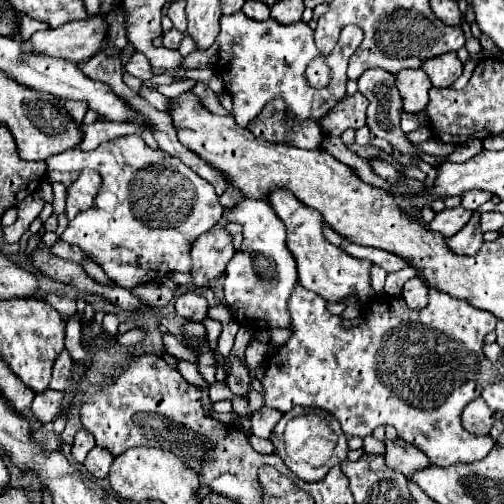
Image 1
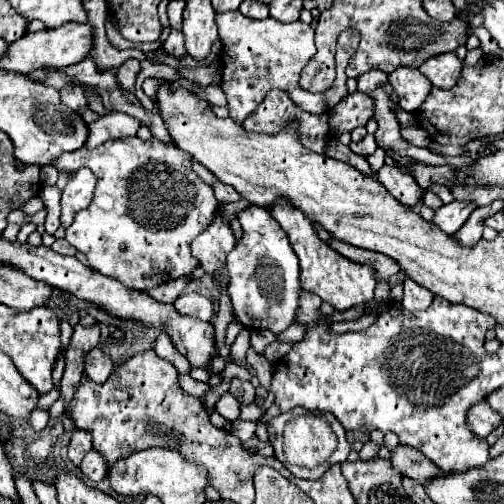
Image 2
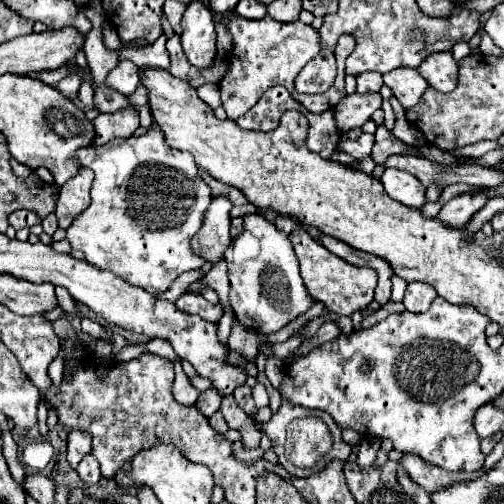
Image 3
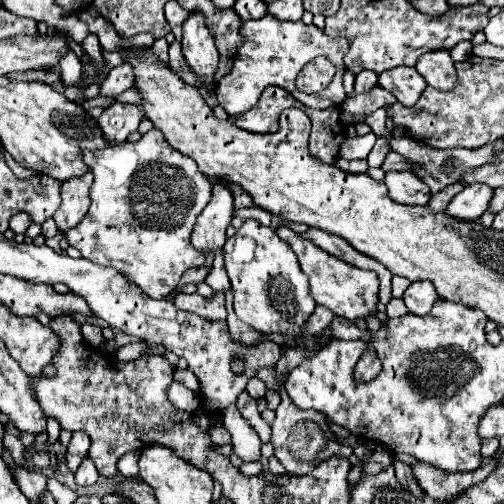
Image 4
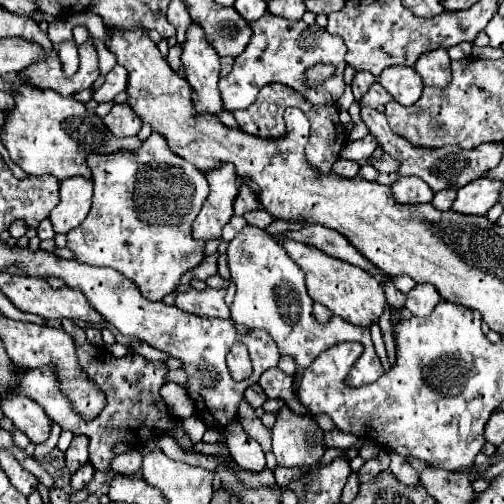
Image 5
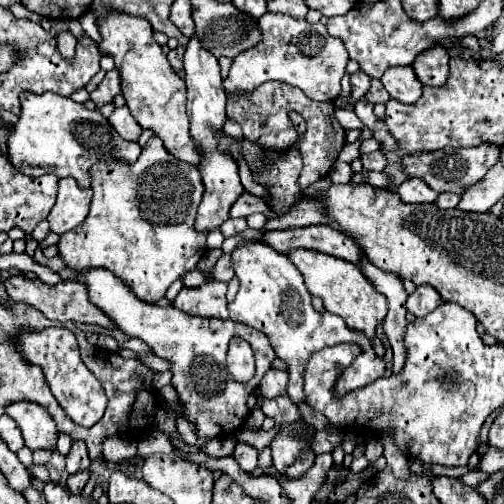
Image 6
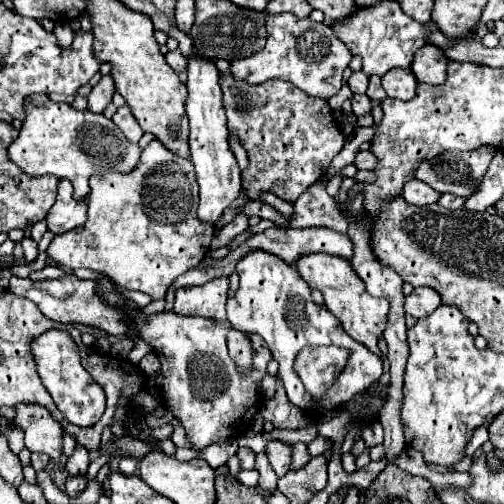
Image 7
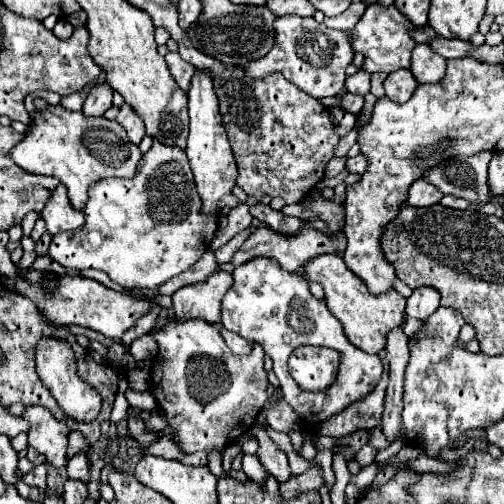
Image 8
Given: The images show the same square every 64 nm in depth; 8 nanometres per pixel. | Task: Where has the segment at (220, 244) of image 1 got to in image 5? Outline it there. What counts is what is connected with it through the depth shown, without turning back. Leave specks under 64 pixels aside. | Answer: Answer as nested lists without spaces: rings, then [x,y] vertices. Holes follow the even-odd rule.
[[[222,164],[212,172],[206,172],[210,184],[210,196],[194,220],[192,238],[210,242],[222,236],[222,228],[230,222],[234,210],[234,198],[238,192],[238,180],[232,164]]]

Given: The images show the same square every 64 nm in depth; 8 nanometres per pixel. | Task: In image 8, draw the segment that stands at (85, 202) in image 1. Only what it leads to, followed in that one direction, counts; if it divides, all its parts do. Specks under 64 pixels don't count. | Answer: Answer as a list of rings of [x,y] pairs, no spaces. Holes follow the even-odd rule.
[[[60,184],[52,194],[52,200],[48,208],[44,208],[42,218],[46,220],[46,228],[52,236],[64,230],[76,230],[84,226],[84,212],[72,208],[68,198],[68,188],[64,184]]]

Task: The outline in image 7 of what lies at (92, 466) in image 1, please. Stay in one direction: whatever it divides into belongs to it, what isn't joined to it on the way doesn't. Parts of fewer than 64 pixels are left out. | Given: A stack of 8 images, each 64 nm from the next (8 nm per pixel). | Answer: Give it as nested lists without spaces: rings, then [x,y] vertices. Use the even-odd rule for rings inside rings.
[[[70,476],[70,478],[66,480],[64,492],[74,498],[74,496],[78,496],[78,494],[86,488],[86,484],[88,484],[88,478],[86,478],[86,476]]]

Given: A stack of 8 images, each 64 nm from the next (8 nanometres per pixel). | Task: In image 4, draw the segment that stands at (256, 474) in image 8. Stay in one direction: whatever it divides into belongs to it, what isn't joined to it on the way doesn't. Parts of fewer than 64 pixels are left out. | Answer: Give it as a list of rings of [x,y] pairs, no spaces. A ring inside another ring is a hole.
[[[230,404],[228,408],[224,408],[222,412],[222,420],[224,420],[224,426],[226,430],[232,434],[232,446],[234,446],[234,452],[244,460],[244,462],[250,462],[250,460],[258,460],[260,458],[260,438],[256,434],[256,430],[248,424],[248,420],[240,414],[240,410],[236,408],[236,404]]]

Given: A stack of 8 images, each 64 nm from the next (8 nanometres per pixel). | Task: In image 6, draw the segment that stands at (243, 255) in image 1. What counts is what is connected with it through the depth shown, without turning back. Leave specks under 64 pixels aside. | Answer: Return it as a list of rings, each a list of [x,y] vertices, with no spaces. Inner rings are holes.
[[[246,240],[232,252],[232,268],[240,282],[240,290],[234,302],[228,304],[230,320],[252,326],[270,338],[276,356],[288,362],[288,374],[290,374],[288,396],[294,404],[304,400],[302,374],[310,354],[322,350],[324,346],[352,342],[362,348],[362,354],[348,366],[348,376],[342,376],[336,382],[336,394],[364,388],[384,374],[384,360],[376,356],[372,344],[362,332],[348,328],[346,322],[340,320],[340,316],[334,316],[328,312],[318,314],[312,308],[310,294],[304,286],[304,278],[300,276],[300,270],[290,262],[286,254],[276,252],[266,242],[262,244],[260,240]]]

